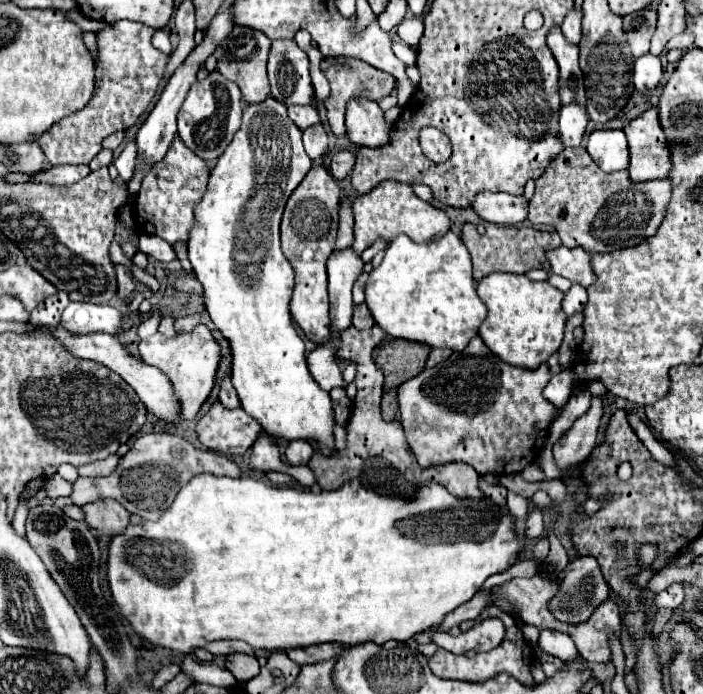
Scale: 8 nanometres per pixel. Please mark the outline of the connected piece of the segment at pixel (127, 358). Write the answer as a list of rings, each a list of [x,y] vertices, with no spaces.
[[[61,325],[55,327],[55,335],[61,339],[61,343],[65,343],[65,347],[75,355],[75,357],[81,357],[81,359],[91,359],[91,361],[97,361],[105,367],[109,367],[111,371],[115,371],[121,379],[125,379],[133,389],[135,393],[139,395],[139,399],[143,401],[143,405],[147,407],[149,413],[153,413],[155,417],[167,421],[167,423],[175,423],[179,425],[183,421],[181,417],[181,403],[173,391],[173,383],[169,381],[167,375],[163,375],[161,369],[157,367],[151,367],[147,363],[143,363],[141,359],[133,357],[127,353],[127,349],[119,343],[117,337],[111,337],[111,335],[103,335],[103,333],[87,333],[87,335],[77,335],[73,337],[67,329],[63,329]]]

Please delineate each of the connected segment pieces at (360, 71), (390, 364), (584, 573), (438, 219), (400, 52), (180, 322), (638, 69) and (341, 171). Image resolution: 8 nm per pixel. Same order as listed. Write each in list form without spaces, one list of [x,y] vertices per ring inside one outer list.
[[[323,59],[321,61],[321,71],[323,71],[323,75],[327,77],[327,81],[331,85],[331,93],[323,101],[323,105],[327,109],[327,121],[331,125],[331,131],[335,133],[335,137],[345,137],[347,135],[347,129],[345,129],[345,105],[347,105],[349,99],[367,97],[367,99],[379,101],[379,99],[391,95],[393,89],[395,89],[395,83],[397,83],[393,79],[393,75],[389,75],[385,71],[379,71],[379,69],[375,69],[375,67],[367,65],[367,63],[357,61],[357,59]]]
[[[387,339],[379,343],[373,351],[373,361],[385,375],[381,411],[383,419],[391,421],[397,415],[397,387],[415,377],[429,357],[431,347],[425,343],[415,343],[407,339]]]
[[[579,557],[575,561],[569,561],[565,571],[561,571],[557,579],[559,579],[559,587],[561,589],[549,601],[549,609],[561,621],[569,621],[569,623],[587,621],[589,615],[593,613],[593,607],[597,607],[599,603],[603,603],[609,597],[609,587],[607,587],[607,583],[603,579],[601,567],[599,567],[595,557]]]
[[[383,181],[373,191],[355,197],[353,215],[355,215],[353,251],[357,255],[361,255],[367,247],[371,247],[373,241],[379,237],[383,237],[385,241],[393,241],[397,235],[403,233],[417,243],[431,243],[451,229],[451,219],[443,209],[437,209],[431,203],[421,201],[413,193],[411,185],[399,181]]]
[[[393,43],[392,49],[396,56],[399,57],[407,67],[414,66],[416,64],[417,53],[412,50],[411,47],[403,47],[401,43]]]
[[[195,311],[195,313],[189,313],[189,315],[183,315],[183,317],[179,317],[179,319],[175,319],[175,331],[179,331],[179,329],[185,329],[185,331],[191,331],[197,323],[201,323],[201,313],[199,311]]]
[[[643,55],[635,61],[635,69],[633,69],[633,83],[637,91],[647,91],[659,85],[663,77],[663,67],[659,57],[655,55]]]
[[[345,149],[345,151],[339,151],[339,153],[333,155],[331,165],[329,165],[329,171],[331,171],[331,175],[337,181],[341,181],[341,179],[345,179],[351,173],[353,165],[355,165],[355,155]]]

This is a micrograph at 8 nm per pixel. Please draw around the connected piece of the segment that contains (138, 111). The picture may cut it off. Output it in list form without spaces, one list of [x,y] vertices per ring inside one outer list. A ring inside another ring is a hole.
[[[115,21],[115,23],[105,23],[103,29],[95,33],[97,37],[97,57],[95,57],[95,91],[89,103],[77,111],[55,123],[41,139],[37,141],[51,165],[79,165],[79,163],[89,163],[99,151],[101,151],[101,141],[117,131],[125,131],[137,123],[137,119],[143,115],[147,109],[149,101],[155,95],[155,89],[159,85],[159,79],[163,75],[167,55],[163,55],[159,49],[151,45],[151,37],[155,35],[155,29],[137,23],[137,21]]]

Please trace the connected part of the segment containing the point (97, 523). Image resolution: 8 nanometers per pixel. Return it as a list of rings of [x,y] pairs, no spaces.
[[[99,499],[83,507],[85,521],[101,535],[117,535],[129,525],[129,511],[115,499]]]

